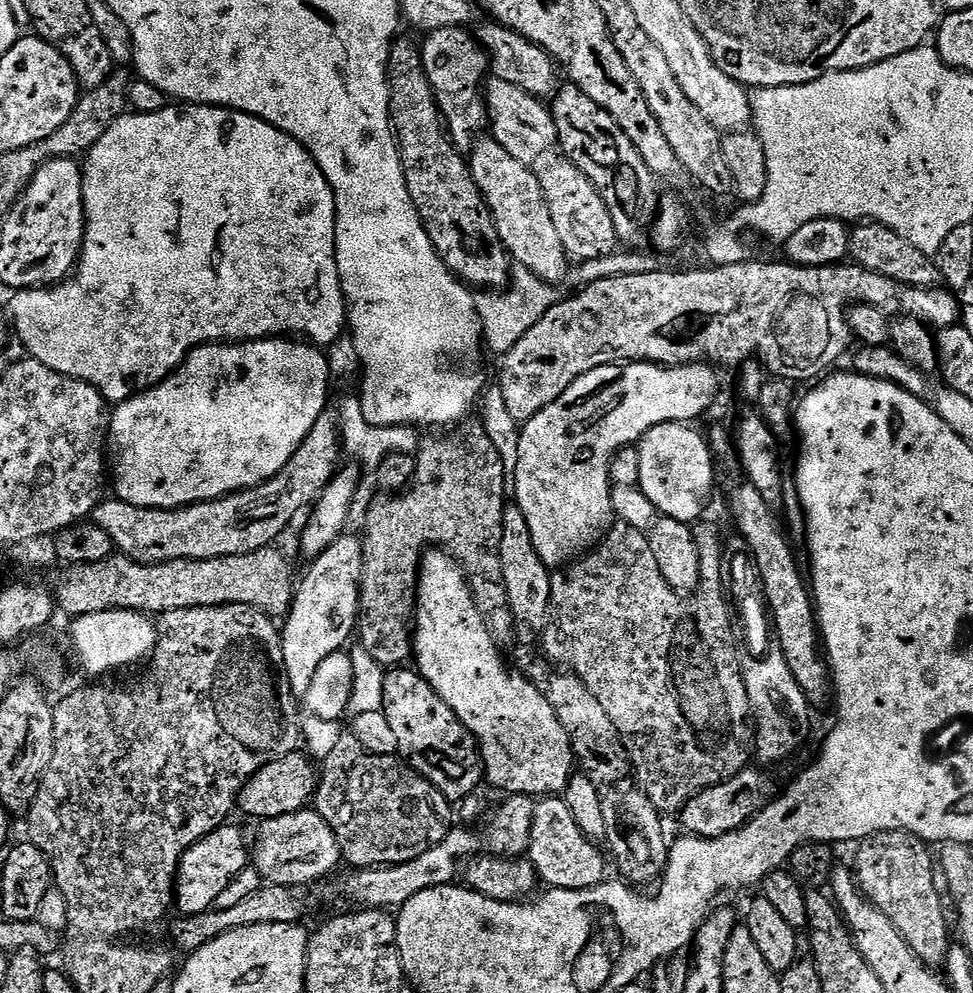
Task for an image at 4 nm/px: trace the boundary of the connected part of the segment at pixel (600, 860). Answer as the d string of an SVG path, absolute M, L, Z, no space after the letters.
M544 798L537 803L526 856L549 889L593 888L605 883L604 856L596 848L599 847L584 836L563 798Z

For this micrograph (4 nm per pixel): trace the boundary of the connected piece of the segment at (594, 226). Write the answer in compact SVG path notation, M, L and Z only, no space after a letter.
M552 164L545 172L541 171L539 177L546 206L550 206L550 218L558 229L558 238L562 238L564 251L573 261L606 258L611 252L617 251L614 218L610 218L610 210L606 210L602 194L594 190L594 182L590 182L590 178L586 178L576 164Z

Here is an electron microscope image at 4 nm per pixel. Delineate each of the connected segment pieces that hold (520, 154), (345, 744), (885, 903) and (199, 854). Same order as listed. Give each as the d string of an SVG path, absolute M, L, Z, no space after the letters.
M492 78L486 84L486 99L488 101L488 122L490 125L491 139L497 140L513 158L518 158L518 162L529 166L535 165L535 160L540 160L551 148L557 147L556 127L549 105L541 97L531 96L526 90L518 86L513 86L511 82L502 82Z
M346 730L333 752L323 760L318 778L314 808L330 826L338 842L341 859L353 869L381 868L414 861L442 842L454 818L451 801L437 787L414 771L401 757L372 755L362 746L357 733Z
M876 832L865 840L859 841L856 852L856 868L854 875L856 883L866 899L871 900L875 908L881 908L894 922L894 926L902 934L904 941L922 958L929 968L936 970L947 962L950 947L950 932L942 918L940 895L934 890L934 856L931 856L929 845L909 832Z
M221 826L206 834L194 846L184 851L180 859L180 868L176 872L174 904L185 916L197 916L203 912L211 912L217 907L222 890L230 886L230 882L250 864L250 844L244 841L244 832L240 828Z

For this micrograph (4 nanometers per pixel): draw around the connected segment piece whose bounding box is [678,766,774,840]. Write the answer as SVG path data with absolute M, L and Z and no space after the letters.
M749 766L742 769L734 778L722 782L718 786L710 786L702 790L685 808L678 813L683 831L690 836L701 836L704 840L713 840L719 836L730 834L743 828L749 820L754 819L760 811L773 799L772 784L768 776L759 767Z

